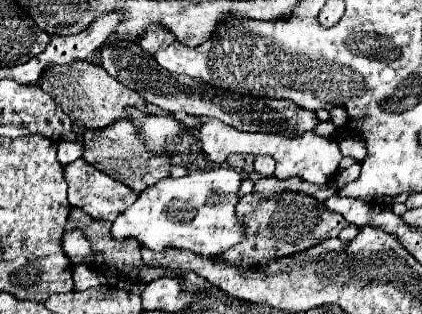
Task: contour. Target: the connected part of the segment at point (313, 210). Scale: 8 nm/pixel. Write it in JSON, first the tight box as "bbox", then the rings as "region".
{"bbox":[218,192,348,266],"region":[[[278,192],[272,198],[262,198],[258,194],[246,194],[240,198],[240,206],[236,206],[236,214],[244,218],[248,226],[248,236],[240,246],[226,250],[218,258],[244,264],[244,266],[264,266],[264,262],[272,258],[280,258],[284,254],[296,254],[300,250],[312,248],[326,238],[338,236],[338,232],[348,224],[344,216],[328,210],[324,202],[306,196],[302,192]]]}

